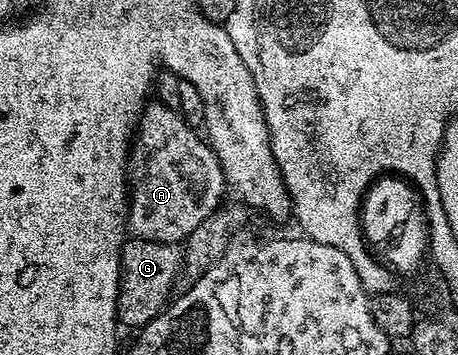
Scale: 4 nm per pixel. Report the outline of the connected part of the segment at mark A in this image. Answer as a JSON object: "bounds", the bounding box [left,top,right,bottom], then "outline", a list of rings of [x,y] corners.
{"bounds":[127,104,225,242],"outline":[[[146,104],[129,150],[127,229],[144,241],[184,242],[222,204],[225,172],[208,140],[192,129],[176,109]]]}

